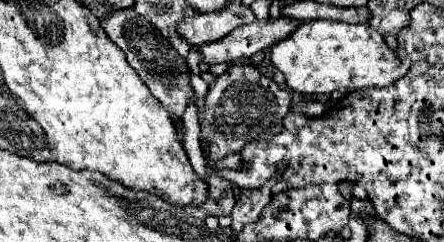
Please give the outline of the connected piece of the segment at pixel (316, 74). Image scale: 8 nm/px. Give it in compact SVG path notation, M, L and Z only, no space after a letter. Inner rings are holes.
M310 21L302 23L292 35L282 39L282 43L274 45L270 49L270 59L276 69L280 69L286 77L288 87L292 87L298 93L332 93L336 89L340 91L358 91L358 89L368 89L376 87L382 89L386 85L392 85L394 81L402 79L410 67L408 59L398 59L396 51L392 51L382 33L374 31L368 23L364 25L350 25L350 23L340 23L340 21Z

